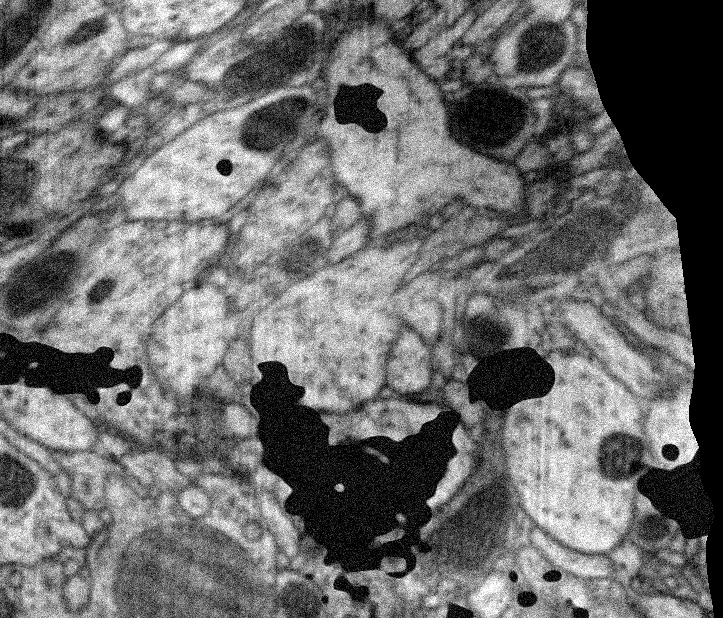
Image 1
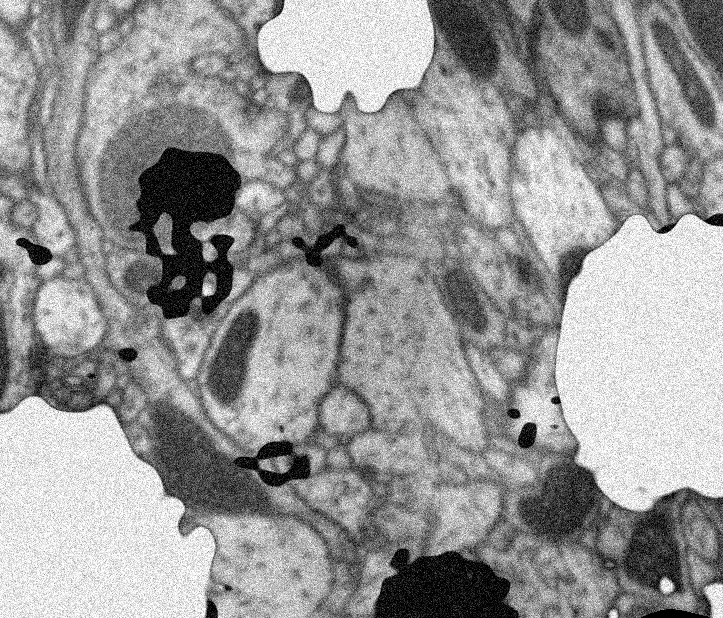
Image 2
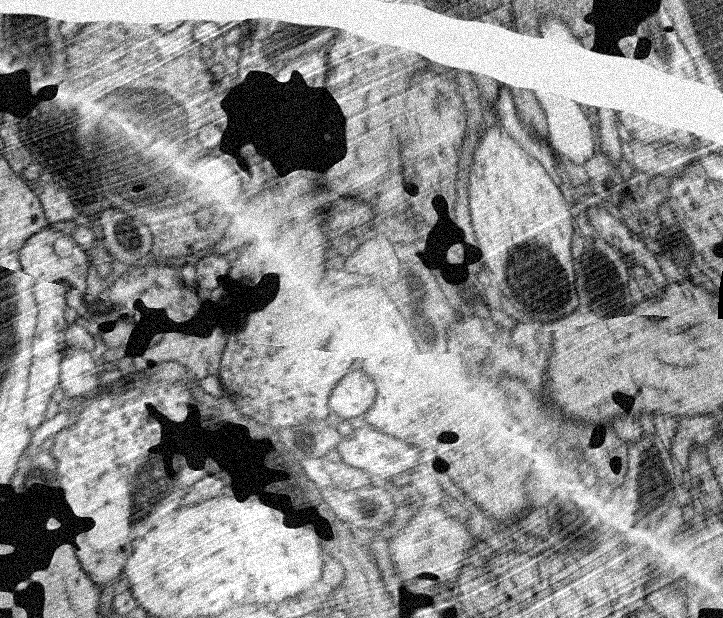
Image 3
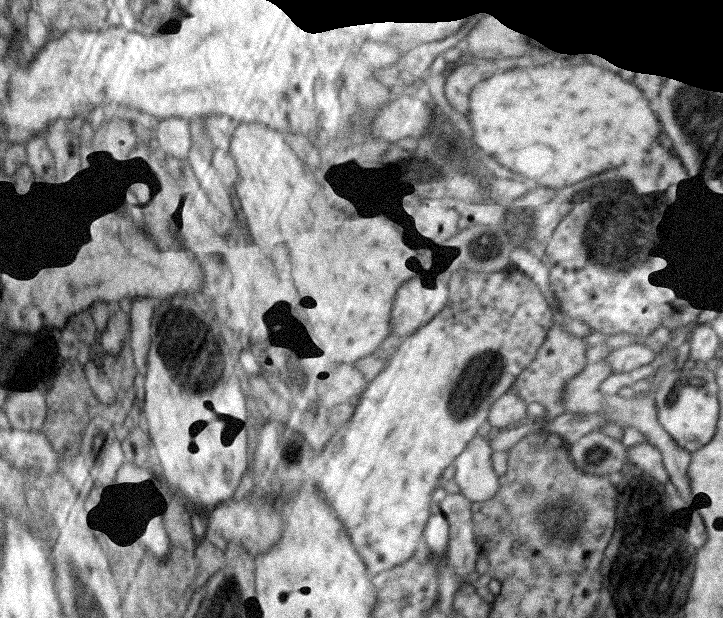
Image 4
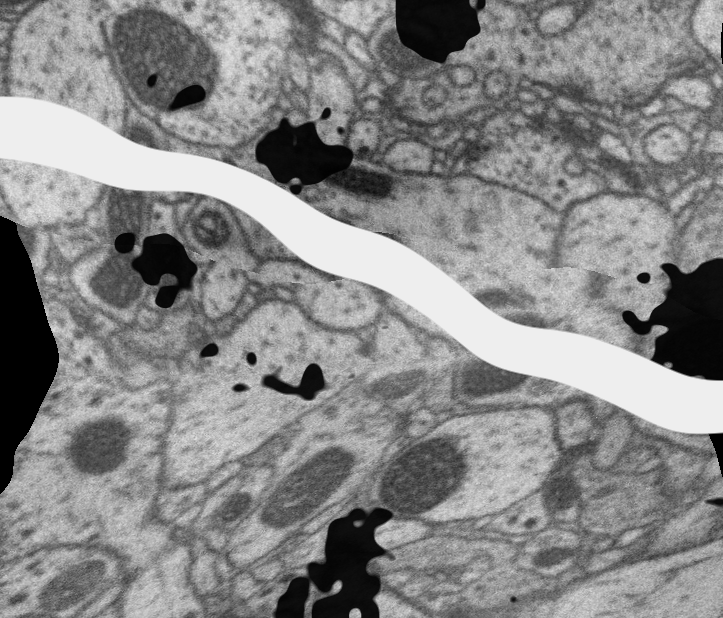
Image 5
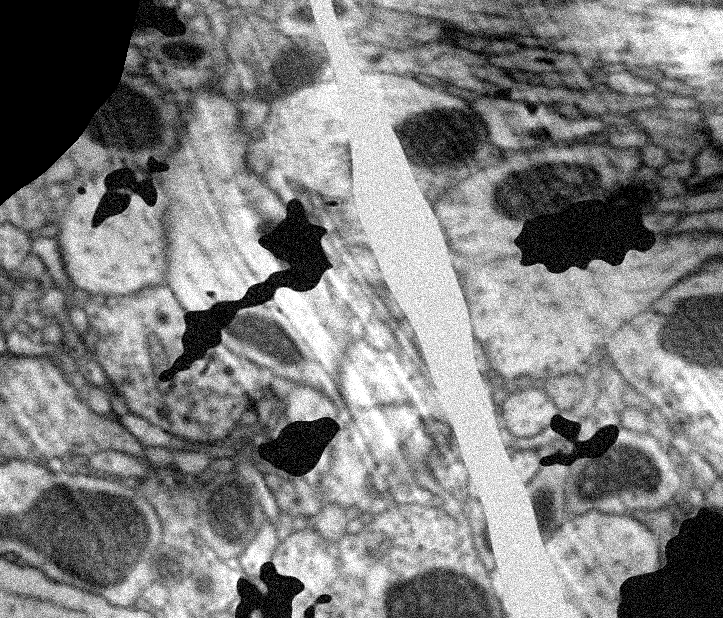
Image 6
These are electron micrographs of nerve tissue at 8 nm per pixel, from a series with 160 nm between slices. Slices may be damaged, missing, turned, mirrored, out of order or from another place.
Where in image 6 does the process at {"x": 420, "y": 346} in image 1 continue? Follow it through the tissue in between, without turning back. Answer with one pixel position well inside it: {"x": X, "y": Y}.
{"x": 371, "y": 377}

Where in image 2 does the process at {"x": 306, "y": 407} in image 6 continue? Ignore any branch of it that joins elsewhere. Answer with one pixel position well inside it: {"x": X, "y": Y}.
{"x": 259, "y": 197}

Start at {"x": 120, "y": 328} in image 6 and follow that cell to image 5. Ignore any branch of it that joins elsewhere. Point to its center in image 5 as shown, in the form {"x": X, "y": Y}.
{"x": 526, "y": 152}

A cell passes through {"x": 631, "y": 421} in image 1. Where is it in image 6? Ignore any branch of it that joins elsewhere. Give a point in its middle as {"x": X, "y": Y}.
{"x": 595, "y": 581}

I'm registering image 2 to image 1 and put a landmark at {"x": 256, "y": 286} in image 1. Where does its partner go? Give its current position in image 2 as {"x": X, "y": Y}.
{"x": 446, "y": 260}

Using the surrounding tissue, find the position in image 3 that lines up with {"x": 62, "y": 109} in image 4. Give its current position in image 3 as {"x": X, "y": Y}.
{"x": 688, "y": 489}

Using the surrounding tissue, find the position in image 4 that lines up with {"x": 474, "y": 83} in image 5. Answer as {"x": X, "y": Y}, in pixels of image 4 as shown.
{"x": 524, "y": 533}

